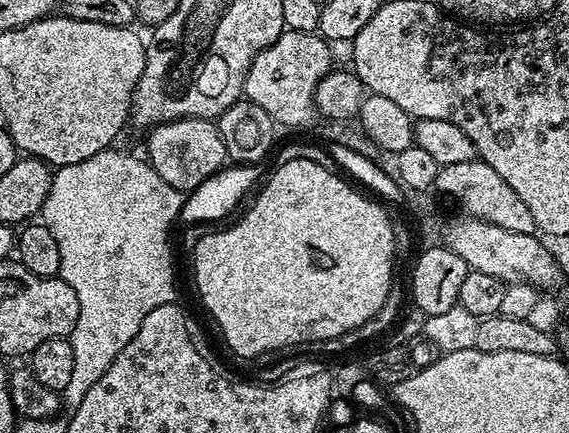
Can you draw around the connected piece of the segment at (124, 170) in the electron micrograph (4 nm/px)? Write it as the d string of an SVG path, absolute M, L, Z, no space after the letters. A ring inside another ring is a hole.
M117 148L99 150L82 164L59 167L52 178L52 188L44 202L42 222L58 240L61 252L59 277L74 288L80 311L74 324L70 341L74 348L74 376L62 391L65 407L82 404L86 392L98 384L98 380L114 364L118 352L134 340L142 328L142 320L167 302L176 302L176 266L172 263L172 242L168 233L181 217L185 195L176 190L143 157L123 154Z

